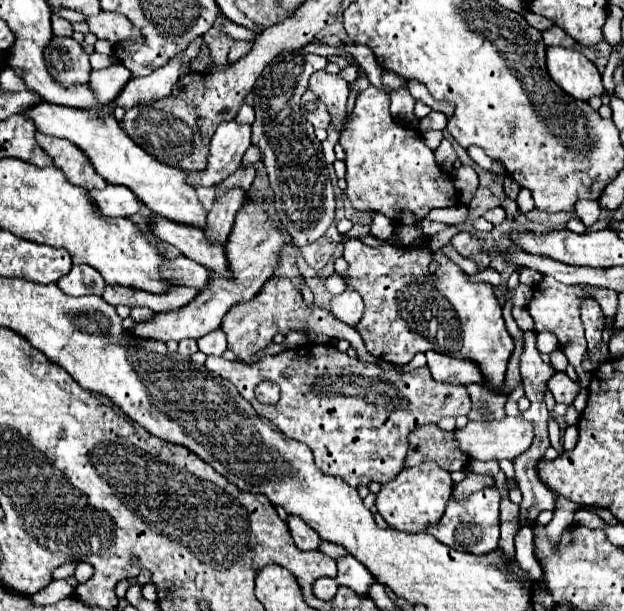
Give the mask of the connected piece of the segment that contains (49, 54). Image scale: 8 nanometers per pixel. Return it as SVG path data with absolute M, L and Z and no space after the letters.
M53 36L43 54L47 70L55 80L63 84L89 80L89 56L75 38Z

